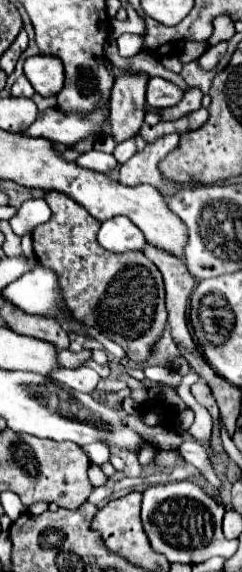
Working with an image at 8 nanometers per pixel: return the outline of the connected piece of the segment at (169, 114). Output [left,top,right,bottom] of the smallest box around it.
[160,89,202,121]

